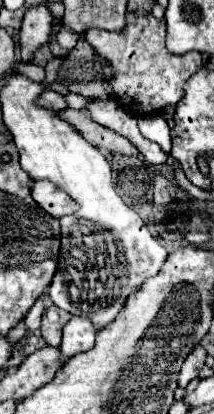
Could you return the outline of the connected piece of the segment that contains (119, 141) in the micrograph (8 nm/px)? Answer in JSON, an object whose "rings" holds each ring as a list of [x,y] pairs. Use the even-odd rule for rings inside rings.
{"rings":[[[64,109],[62,115],[66,115],[66,121],[72,123],[92,145],[96,145],[98,149],[108,149],[108,151],[116,151],[122,155],[138,155],[138,149],[122,135],[98,125],[96,121],[92,121],[84,111],[78,109]]]}

